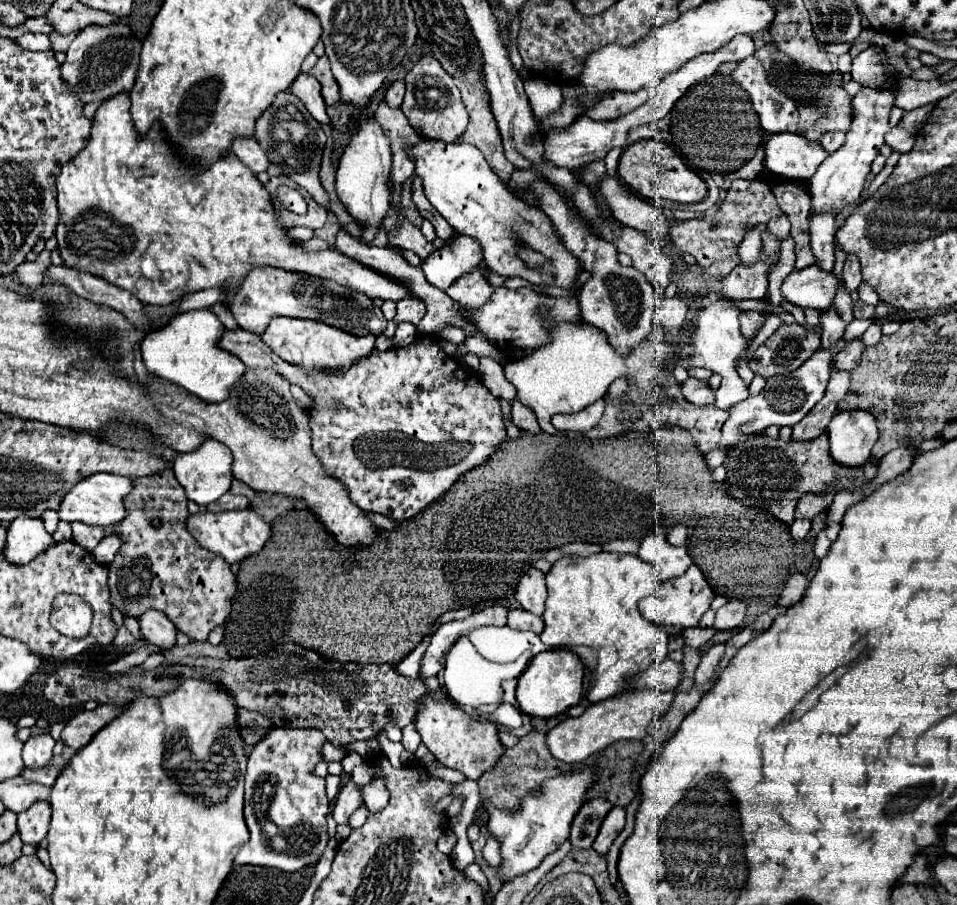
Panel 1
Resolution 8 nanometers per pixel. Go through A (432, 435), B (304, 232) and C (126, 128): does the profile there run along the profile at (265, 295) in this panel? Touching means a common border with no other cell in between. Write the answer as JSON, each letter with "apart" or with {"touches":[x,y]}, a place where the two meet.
{"A":{"touches":[250,331]},"B":"apart","C":{"touches":[301,272]}}

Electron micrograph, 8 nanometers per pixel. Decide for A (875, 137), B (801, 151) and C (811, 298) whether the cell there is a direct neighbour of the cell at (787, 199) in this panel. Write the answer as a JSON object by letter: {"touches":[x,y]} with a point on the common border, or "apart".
{"A":{"touches":[810,199]},"B":{"touches":[794,181]},"C":{"touches":[805,266]}}

